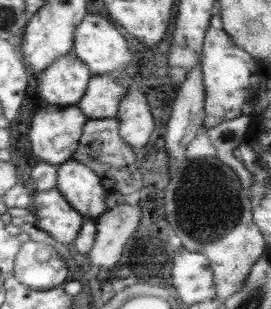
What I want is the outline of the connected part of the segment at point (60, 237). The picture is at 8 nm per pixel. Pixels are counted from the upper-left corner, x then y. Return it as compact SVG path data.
M57 188L33 190L30 209L36 218L33 224L64 245L76 240L80 226L87 219L66 202Z

